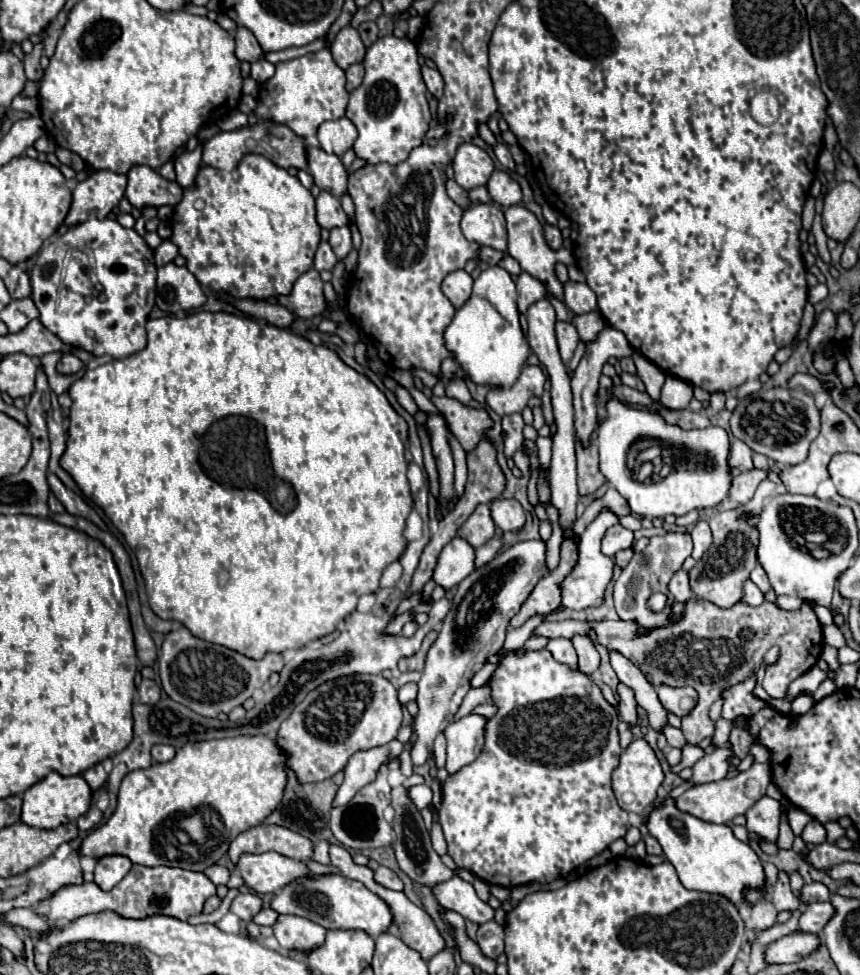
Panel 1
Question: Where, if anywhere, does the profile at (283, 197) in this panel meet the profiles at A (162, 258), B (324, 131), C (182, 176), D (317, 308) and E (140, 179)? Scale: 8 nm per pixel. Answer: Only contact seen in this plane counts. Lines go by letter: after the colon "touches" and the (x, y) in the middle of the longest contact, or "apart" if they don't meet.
A: touches (175, 245)
B: apart
C: touches (195, 178)
D: touches (293, 282)
E: touches (180, 199)

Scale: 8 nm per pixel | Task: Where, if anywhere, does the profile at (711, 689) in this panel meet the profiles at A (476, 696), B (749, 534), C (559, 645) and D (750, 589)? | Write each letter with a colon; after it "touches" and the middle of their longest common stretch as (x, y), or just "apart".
A: apart
B: touches (714, 603)
C: touches (560, 637)
D: touches (752, 605)

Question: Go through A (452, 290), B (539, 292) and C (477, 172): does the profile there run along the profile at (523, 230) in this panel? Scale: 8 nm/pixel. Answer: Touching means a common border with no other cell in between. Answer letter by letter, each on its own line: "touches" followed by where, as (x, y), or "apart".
A: apart
B: touches (537, 279)
C: apart

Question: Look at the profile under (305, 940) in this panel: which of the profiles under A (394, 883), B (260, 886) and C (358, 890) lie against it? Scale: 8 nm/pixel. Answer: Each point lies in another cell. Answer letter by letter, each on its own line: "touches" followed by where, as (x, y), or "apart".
A: apart
B: apart
C: touches (307, 919)

